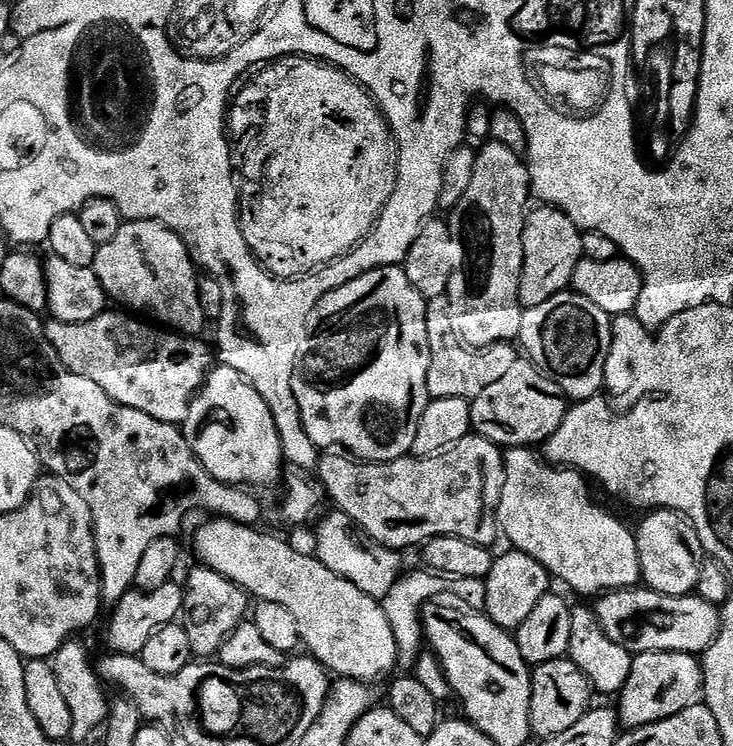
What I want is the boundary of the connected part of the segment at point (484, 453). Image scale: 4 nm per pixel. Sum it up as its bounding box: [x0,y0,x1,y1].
[318,434,504,550]

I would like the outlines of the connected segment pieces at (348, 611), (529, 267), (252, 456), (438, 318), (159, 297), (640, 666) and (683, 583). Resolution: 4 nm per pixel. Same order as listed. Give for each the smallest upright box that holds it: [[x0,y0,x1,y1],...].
[[194,518,398,682],[520,206,583,308],[182,364,285,484],[426,296,518,402],[94,220,206,336],[618,652,704,730],[635,508,706,596]]

